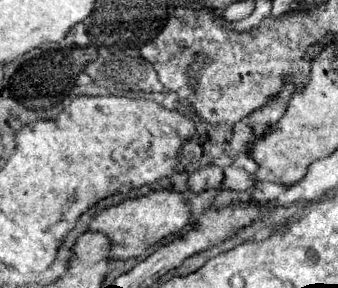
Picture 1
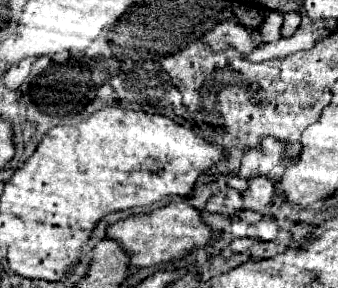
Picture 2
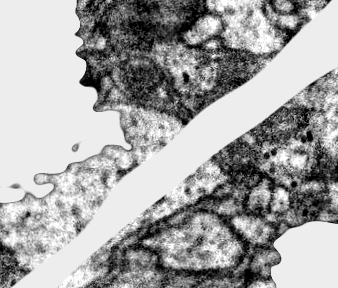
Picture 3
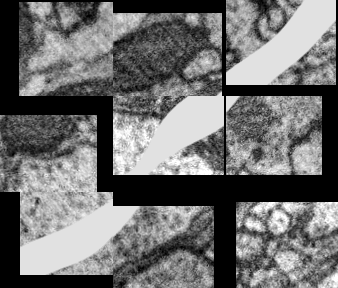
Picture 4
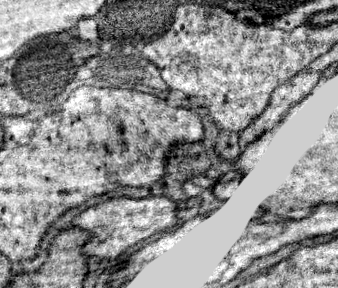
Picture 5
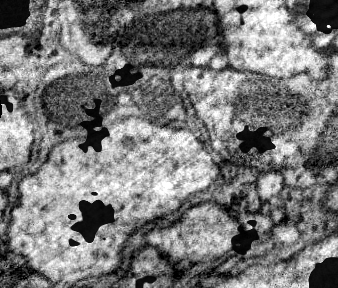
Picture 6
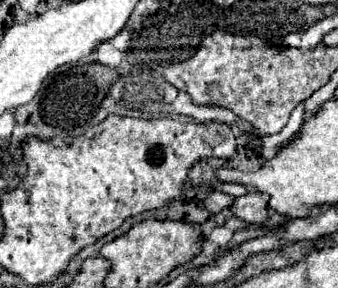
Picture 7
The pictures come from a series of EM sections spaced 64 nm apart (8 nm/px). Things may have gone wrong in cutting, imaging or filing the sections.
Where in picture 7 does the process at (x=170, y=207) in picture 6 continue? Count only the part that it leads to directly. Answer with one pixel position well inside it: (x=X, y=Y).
(x=77, y=190)

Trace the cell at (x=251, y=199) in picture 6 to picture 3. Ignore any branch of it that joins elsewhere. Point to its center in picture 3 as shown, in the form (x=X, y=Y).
(x=260, y=195)

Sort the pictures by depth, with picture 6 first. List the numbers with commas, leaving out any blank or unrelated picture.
6, 3, 4, 2, 1, 5, 7

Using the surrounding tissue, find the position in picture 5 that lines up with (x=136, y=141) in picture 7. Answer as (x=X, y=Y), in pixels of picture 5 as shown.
(x=100, y=108)

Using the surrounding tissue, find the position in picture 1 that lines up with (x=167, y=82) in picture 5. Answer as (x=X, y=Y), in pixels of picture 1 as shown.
(x=163, y=82)

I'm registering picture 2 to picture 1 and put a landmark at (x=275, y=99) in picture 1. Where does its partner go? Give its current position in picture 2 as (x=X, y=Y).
(x=289, y=120)

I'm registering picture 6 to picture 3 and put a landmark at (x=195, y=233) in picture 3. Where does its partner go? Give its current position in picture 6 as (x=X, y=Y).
(x=187, y=223)

